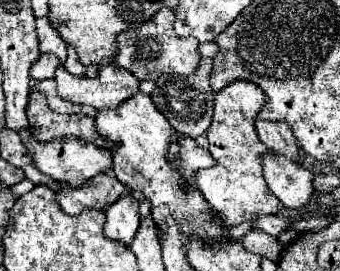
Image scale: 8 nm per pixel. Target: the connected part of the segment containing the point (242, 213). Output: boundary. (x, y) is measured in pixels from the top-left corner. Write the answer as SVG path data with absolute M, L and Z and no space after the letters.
M250 81L230 83L230 87L224 87L216 95L214 123L208 131L208 149L218 165L206 171L198 171L196 185L204 199L220 213L226 225L256 221L260 215L278 215L284 209L284 205L270 193L262 175L262 155L266 155L268 147L258 139L254 117L258 117L264 101L264 91Z

